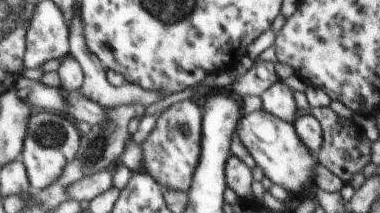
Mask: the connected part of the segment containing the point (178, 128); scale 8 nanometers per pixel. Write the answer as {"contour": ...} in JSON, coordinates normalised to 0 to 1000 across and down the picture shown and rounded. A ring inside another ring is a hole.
{"contour":[[[511,460],[453,488],[413,545],[413,577],[371,681],[376,765],[389,812],[421,873],[495,901],[505,831],[529,737],[534,526]]]}

